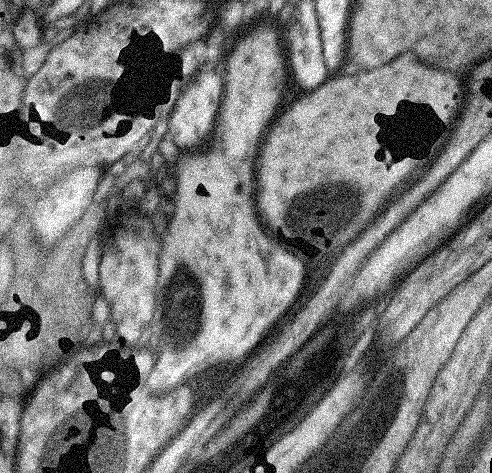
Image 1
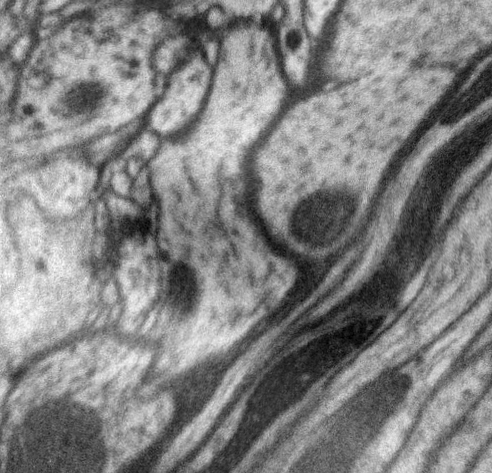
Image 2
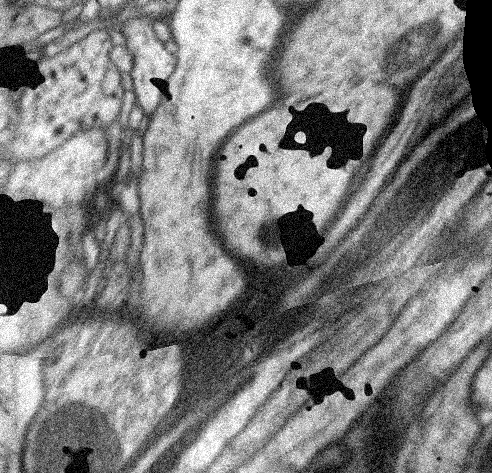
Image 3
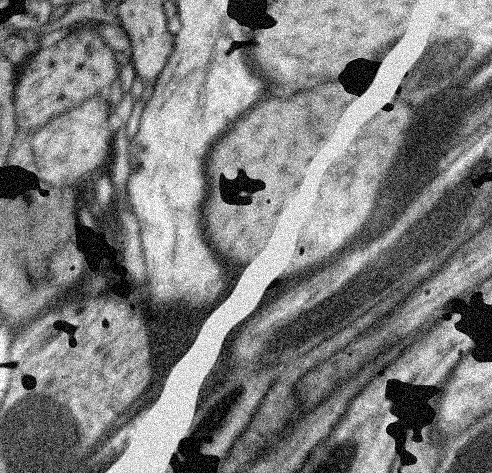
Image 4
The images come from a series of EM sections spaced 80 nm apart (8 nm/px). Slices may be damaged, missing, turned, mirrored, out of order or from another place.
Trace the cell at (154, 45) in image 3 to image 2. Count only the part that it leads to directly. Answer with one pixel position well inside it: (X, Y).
(188, 87)

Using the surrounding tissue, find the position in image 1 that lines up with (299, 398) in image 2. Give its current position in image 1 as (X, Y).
(313, 397)

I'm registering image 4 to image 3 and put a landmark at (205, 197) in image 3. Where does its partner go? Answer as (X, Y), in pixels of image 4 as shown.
(211, 193)

